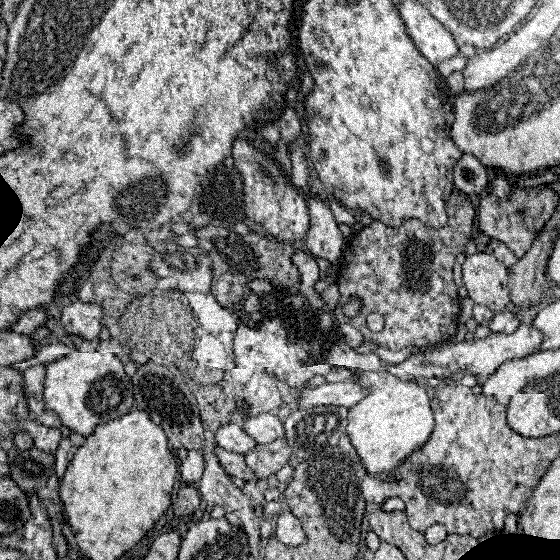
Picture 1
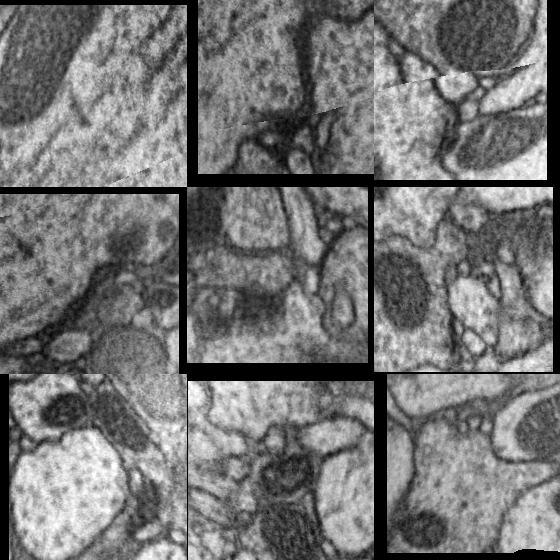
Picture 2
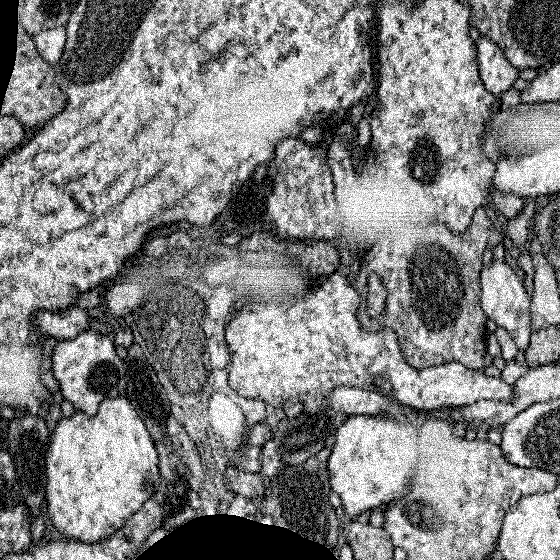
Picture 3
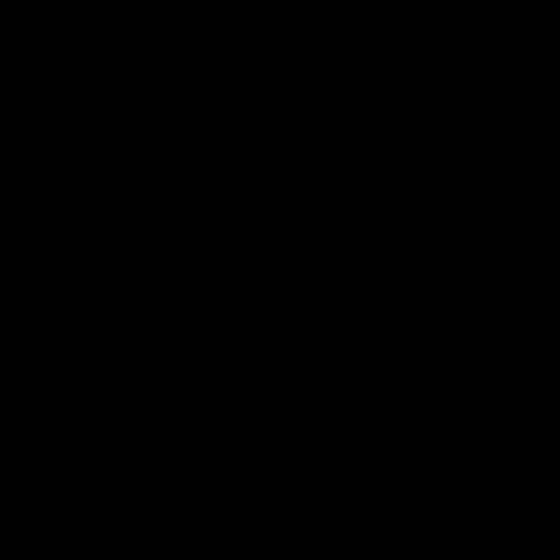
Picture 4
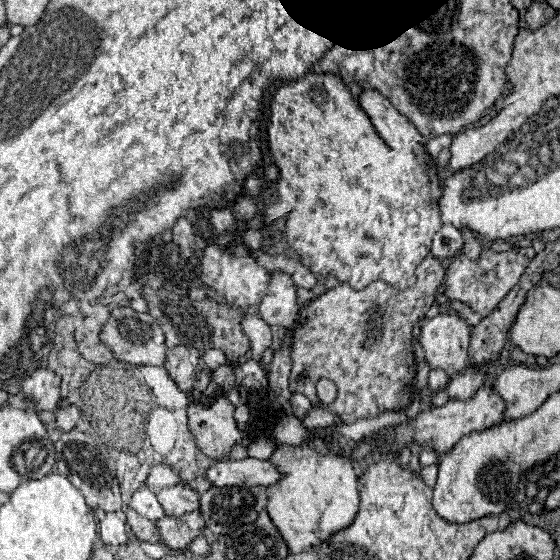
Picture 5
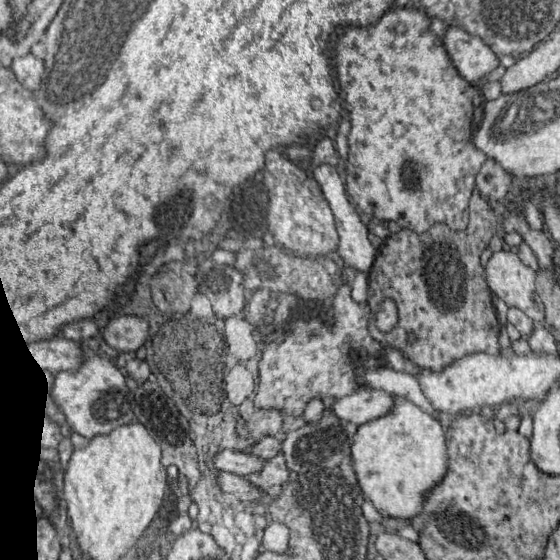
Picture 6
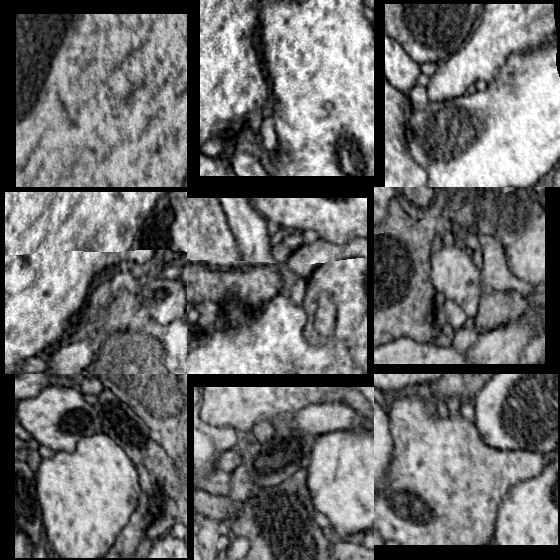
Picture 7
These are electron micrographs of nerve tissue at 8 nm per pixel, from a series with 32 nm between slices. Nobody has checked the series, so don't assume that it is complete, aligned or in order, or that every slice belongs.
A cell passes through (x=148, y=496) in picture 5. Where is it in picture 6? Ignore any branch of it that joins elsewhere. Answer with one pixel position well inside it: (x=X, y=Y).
(x=229, y=460)

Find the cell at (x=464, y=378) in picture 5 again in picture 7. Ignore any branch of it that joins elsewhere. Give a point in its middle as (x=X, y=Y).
(x=465, y=337)

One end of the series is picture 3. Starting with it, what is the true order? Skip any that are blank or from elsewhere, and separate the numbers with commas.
3, 7, 2, 6, 1, 5

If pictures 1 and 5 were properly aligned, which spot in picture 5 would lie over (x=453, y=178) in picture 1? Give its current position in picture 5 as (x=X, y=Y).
(x=431, y=244)

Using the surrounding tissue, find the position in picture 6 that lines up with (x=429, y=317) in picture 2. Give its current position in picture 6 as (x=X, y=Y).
(x=471, y=300)

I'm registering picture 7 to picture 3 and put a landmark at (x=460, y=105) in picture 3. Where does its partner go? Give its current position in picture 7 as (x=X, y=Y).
(x=369, y=89)

